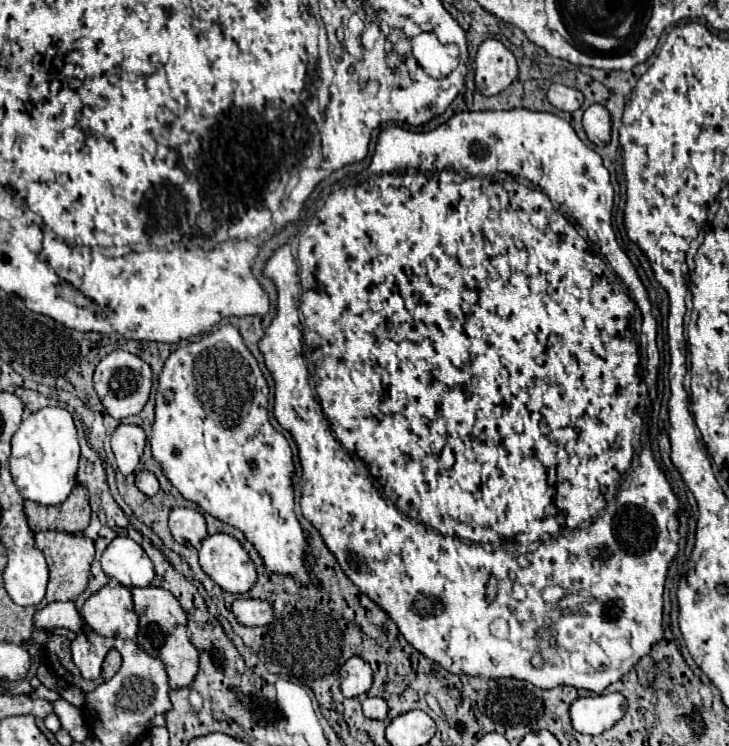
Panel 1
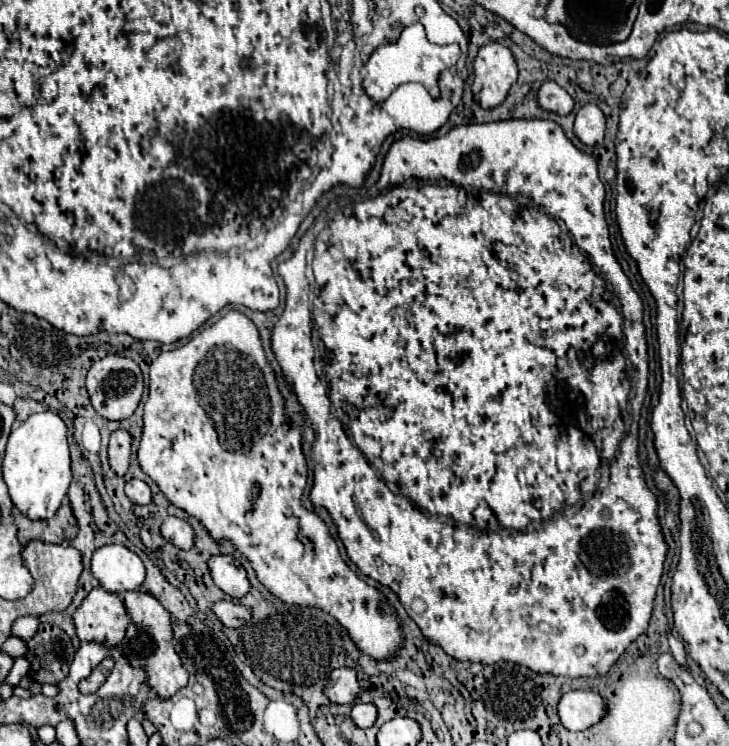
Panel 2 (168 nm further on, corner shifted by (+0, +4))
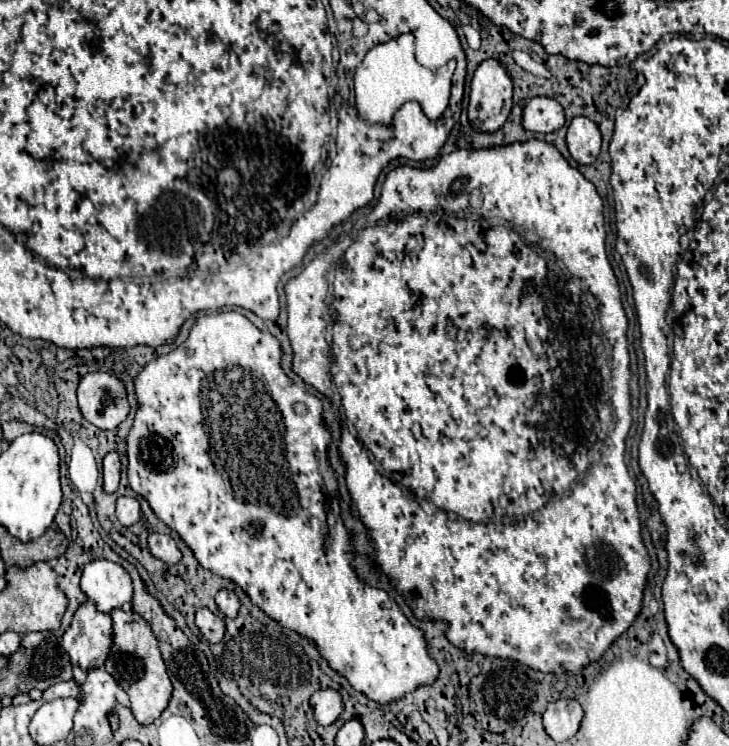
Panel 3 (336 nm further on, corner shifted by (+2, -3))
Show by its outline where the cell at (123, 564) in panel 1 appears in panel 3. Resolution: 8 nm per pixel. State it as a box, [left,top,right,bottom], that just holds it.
[81,560,133,612]

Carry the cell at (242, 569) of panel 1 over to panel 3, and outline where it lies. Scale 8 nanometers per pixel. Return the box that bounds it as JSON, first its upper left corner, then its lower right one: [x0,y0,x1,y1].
[215,590,239,618]

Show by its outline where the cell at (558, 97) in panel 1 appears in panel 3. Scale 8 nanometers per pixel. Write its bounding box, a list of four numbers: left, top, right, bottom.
[521,98,565,134]

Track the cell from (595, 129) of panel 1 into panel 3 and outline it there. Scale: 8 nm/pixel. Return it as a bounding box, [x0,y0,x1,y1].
[567,116,601,164]

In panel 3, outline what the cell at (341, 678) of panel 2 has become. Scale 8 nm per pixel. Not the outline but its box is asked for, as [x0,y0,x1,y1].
[311,690,343,726]

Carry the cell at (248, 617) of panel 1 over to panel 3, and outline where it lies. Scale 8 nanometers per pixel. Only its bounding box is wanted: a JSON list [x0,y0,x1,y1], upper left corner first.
[195,608,225,644]

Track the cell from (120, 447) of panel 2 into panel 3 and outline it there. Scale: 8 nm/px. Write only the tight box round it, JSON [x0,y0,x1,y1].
[103,452,121,494]

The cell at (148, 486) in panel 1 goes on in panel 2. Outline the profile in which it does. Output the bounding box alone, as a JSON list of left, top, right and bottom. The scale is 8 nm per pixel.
[125,479,151,505]

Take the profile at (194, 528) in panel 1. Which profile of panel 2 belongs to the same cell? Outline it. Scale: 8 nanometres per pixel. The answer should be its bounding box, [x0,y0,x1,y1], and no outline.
[161,517,195,549]

